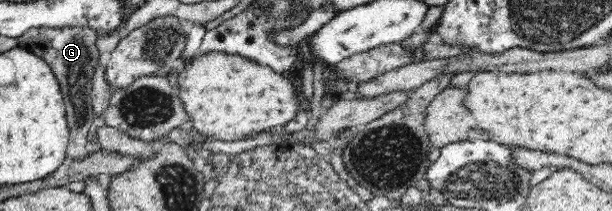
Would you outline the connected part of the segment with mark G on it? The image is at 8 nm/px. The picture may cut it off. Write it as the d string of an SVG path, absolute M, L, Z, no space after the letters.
M65 25L65 27L31 27L27 31L23 31L17 37L17 46L25 48L29 52L33 52L38 58L41 58L51 66L55 77L59 83L62 95L64 96L64 103L66 108L66 119L69 129L69 141L67 146L67 156L73 159L85 158L88 154L85 145L87 145L87 133L91 129L96 116L92 112L92 87L97 66L100 66L101 51L97 48L97 39L99 35L92 27L73 27L72 25Z

